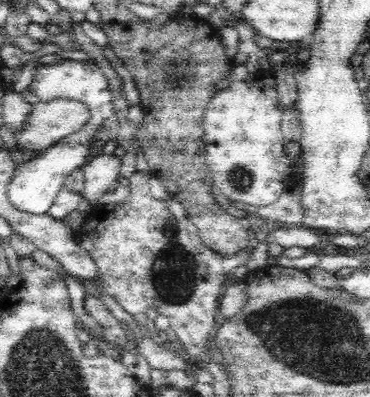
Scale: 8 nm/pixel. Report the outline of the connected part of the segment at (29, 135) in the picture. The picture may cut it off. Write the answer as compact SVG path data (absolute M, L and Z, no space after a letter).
M59 97L50 101L41 101L33 106L33 112L27 120L27 126L23 128L21 134L17 134L17 145L19 152L26 150L44 151L47 148L57 144L59 140L63 140L65 136L73 134L77 130L81 130L87 122L91 120L91 109L89 105L85 105L83 101L77 99L69 99Z

